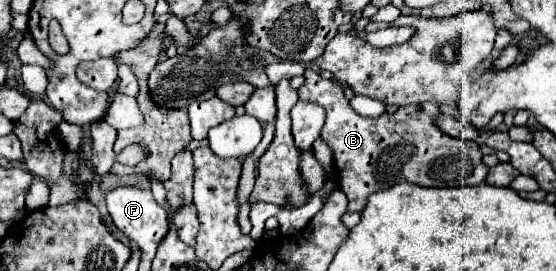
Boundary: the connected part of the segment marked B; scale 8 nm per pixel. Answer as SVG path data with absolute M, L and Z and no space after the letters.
M310 67L304 71L304 83L298 89L298 95L300 99L314 101L326 109L322 139L332 147L340 189L348 197L348 211L362 211L370 193L402 181L422 187L464 187L480 185L486 179L488 167L482 163L482 151L478 159L478 143L464 143L440 131L436 125L440 105L436 103L406 105L392 115L384 113L376 119L360 117L350 109L342 85L334 79L322 79Z

